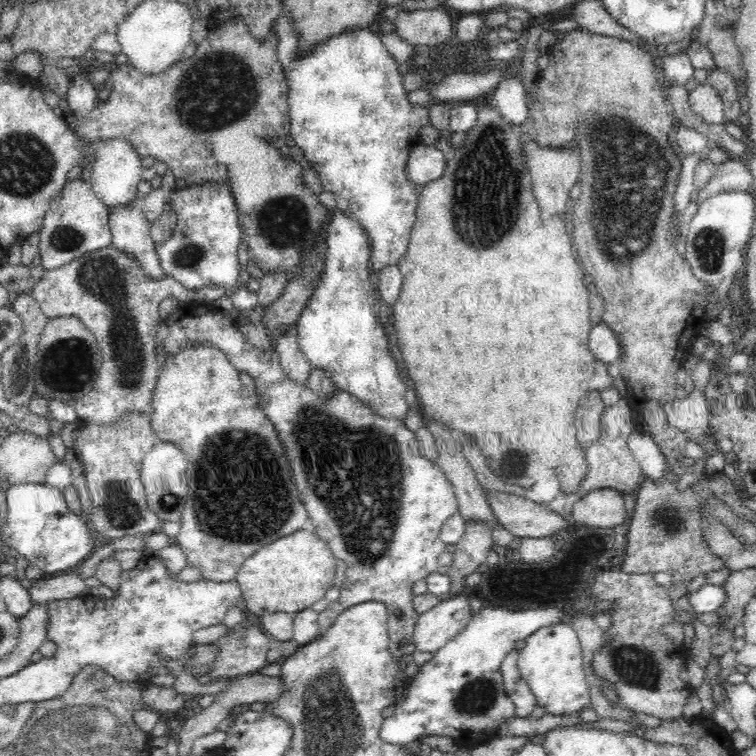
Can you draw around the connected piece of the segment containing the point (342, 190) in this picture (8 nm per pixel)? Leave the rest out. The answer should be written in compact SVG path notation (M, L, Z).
M279 14L273 20L271 30L277 33L277 57L288 83L289 134L296 140L296 147L304 151L311 168L319 174L323 190L334 194L336 210L362 228L370 246L367 268L380 273L382 268L398 264L408 248L423 186L414 183L406 170L410 149L418 144L421 128L429 124L429 105L412 106L408 102L408 92L404 90L403 78L398 71L400 65L382 44L381 35L374 34L369 28L330 37L316 46L308 57L298 61L291 60L297 45L291 20Z

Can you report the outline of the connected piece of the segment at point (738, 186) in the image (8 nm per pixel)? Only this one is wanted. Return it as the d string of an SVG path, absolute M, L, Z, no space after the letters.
M728 158L716 167L709 183L699 192L698 204L718 191L752 190L752 179L753 174L747 169L744 160Z

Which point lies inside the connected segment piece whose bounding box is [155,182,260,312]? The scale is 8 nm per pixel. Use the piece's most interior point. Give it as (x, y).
(202, 251)

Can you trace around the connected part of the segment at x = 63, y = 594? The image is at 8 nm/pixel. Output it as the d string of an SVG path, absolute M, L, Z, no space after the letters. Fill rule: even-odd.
M76 568L52 578L40 578L29 588L32 605L47 604L54 599L69 599L87 594L89 588Z

